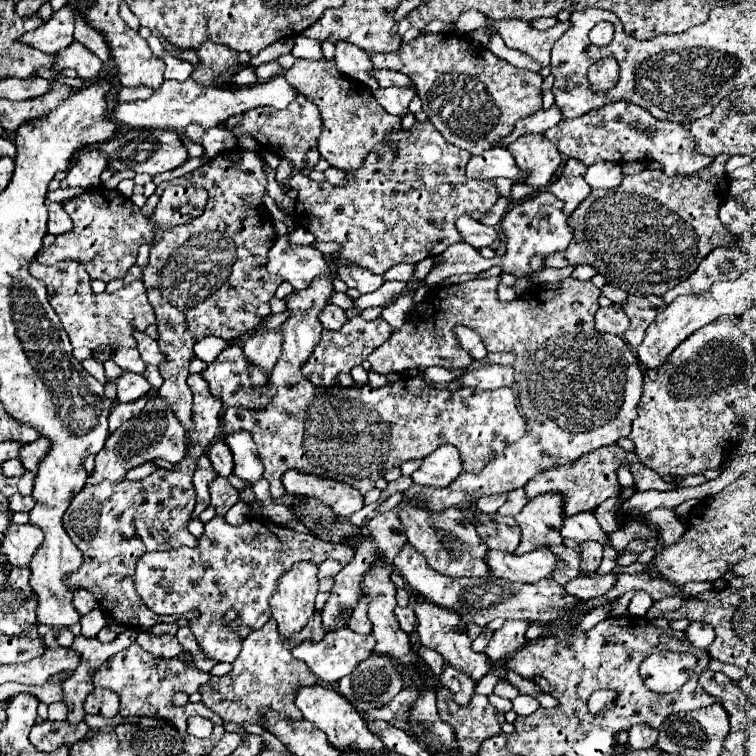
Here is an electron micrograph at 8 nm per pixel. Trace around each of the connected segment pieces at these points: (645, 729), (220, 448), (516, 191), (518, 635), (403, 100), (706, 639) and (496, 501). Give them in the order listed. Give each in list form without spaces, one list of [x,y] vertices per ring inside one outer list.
[[[636,724],[628,730],[630,738],[628,738],[628,744],[634,748],[634,750],[646,750],[646,748],[652,748],[656,744],[656,738],[658,738],[658,730],[656,728],[650,728],[646,724]]]
[[[216,440],[210,450],[208,450],[208,458],[212,462],[212,468],[220,474],[220,476],[230,476],[232,474],[232,468],[234,468],[234,462],[232,462],[232,452],[230,448],[226,448],[224,440]]]
[[[518,184],[518,186],[512,186],[512,198],[516,202],[524,200],[524,198],[530,198],[538,188],[528,188],[528,184]]]
[[[506,620],[506,624],[494,632],[484,654],[492,662],[504,662],[506,656],[512,656],[526,642],[526,638],[524,638],[526,628],[528,628],[528,624],[522,620]]]
[[[378,88],[372,92],[378,104],[396,116],[404,116],[408,112],[410,100],[416,96],[416,88]]]
[[[692,622],[687,628],[686,633],[692,645],[705,650],[715,638],[713,627],[704,622]]]
[[[498,494],[498,496],[484,496],[482,500],[478,500],[476,508],[480,512],[486,512],[486,514],[494,514],[502,504],[506,502],[506,494]]]

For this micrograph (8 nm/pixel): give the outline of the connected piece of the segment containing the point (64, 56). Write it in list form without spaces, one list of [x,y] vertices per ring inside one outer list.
[[[72,42],[68,48],[62,48],[54,54],[54,72],[62,72],[66,68],[74,68],[78,76],[86,82],[96,82],[102,74],[102,62],[94,56],[84,44]]]

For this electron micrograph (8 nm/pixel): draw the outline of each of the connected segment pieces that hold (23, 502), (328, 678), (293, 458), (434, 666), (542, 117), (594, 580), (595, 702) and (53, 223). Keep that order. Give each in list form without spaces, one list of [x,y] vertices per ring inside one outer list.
[[[14,494],[10,498],[10,512],[30,512],[34,508],[34,500],[30,496]]]
[[[338,628],[334,632],[328,632],[320,642],[312,642],[312,640],[304,640],[300,642],[292,654],[294,658],[306,662],[306,666],[326,684],[336,684],[340,678],[348,676],[362,660],[366,660],[372,654],[376,640],[372,634],[356,634],[350,632],[350,628]]]
[[[330,274],[328,278],[318,278],[310,284],[310,288],[294,292],[292,296],[286,298],[288,310],[292,312],[292,316],[282,324],[282,336],[284,336],[282,356],[278,358],[278,364],[270,374],[270,384],[276,388],[276,396],[272,404],[266,410],[256,410],[256,412],[250,412],[244,408],[226,408],[224,412],[224,434],[238,432],[238,430],[246,430],[252,434],[258,448],[258,456],[266,468],[264,478],[270,484],[272,498],[280,498],[282,494],[286,494],[280,478],[290,468],[352,484],[362,494],[366,494],[376,486],[376,480],[382,478],[390,468],[396,468],[402,462],[412,458],[424,458],[442,444],[456,446],[462,456],[462,470],[478,474],[492,458],[500,456],[508,444],[522,438],[522,434],[526,432],[526,422],[518,412],[516,396],[510,388],[498,388],[492,392],[484,392],[478,388],[460,388],[450,392],[450,390],[438,390],[426,384],[424,378],[420,376],[386,382],[382,388],[374,388],[374,390],[370,384],[350,386],[350,388],[340,388],[340,386],[322,388],[322,386],[310,384],[310,380],[302,376],[300,368],[302,364],[306,364],[306,360],[310,358],[310,352],[316,348],[320,340],[322,324],[318,322],[318,314],[326,306],[330,294],[334,292],[332,278],[334,274]]]
[[[420,648],[418,650],[418,656],[430,666],[430,670],[432,670],[432,674],[434,676],[440,676],[442,674],[442,666],[444,666],[444,660],[442,660],[442,656],[438,654],[438,652],[434,652],[434,650],[430,650],[430,648]]]
[[[556,104],[548,110],[538,110],[536,114],[530,114],[526,118],[522,118],[514,126],[514,132],[502,140],[502,146],[508,146],[510,142],[514,142],[516,138],[520,138],[522,134],[528,134],[528,132],[546,132],[548,128],[554,128],[560,120],[562,120],[562,112]]]
[[[614,574],[578,576],[578,578],[574,578],[574,580],[570,580],[566,584],[566,592],[570,592],[570,596],[578,596],[578,600],[586,602],[590,598],[604,596],[614,584],[616,584],[616,576]]]
[[[598,690],[590,696],[588,700],[588,712],[592,712],[594,716],[600,714],[602,710],[610,708],[610,704],[616,700],[616,692],[614,690]]]
[[[48,202],[48,210],[50,210],[50,218],[48,218],[48,232],[50,234],[64,234],[72,228],[72,220],[70,216],[64,212],[60,202]]]

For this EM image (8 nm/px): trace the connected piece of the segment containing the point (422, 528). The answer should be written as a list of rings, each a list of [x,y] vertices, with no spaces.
[[[414,504],[414,508],[402,508],[402,526],[406,528],[408,542],[426,556],[426,562],[444,576],[488,576],[484,556],[488,552],[476,534],[474,524],[458,512],[458,508],[446,508],[446,512],[426,512],[426,504]]]

